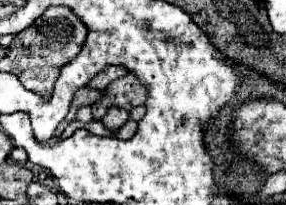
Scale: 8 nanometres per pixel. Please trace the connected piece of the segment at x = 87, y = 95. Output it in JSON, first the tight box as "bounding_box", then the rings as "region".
{"bounding_box":[54,88,104,138],"region":[[[80,88],[80,90],[74,94],[74,98],[72,98],[72,102],[70,102],[70,110],[68,110],[66,118],[60,122],[60,126],[58,126],[58,130],[54,132],[54,136],[58,138],[58,136],[64,132],[66,124],[70,124],[70,122],[74,120],[76,112],[78,112],[82,106],[94,104],[98,98],[102,98],[102,94],[104,94],[104,92],[98,92],[98,90],[92,90],[92,88]]]}

